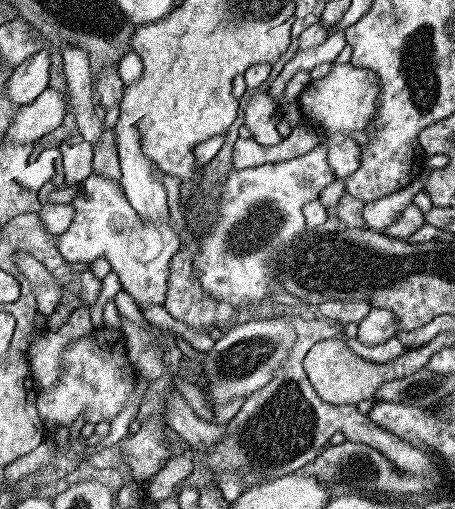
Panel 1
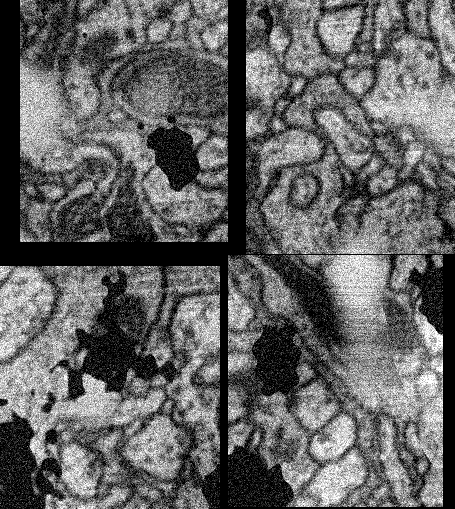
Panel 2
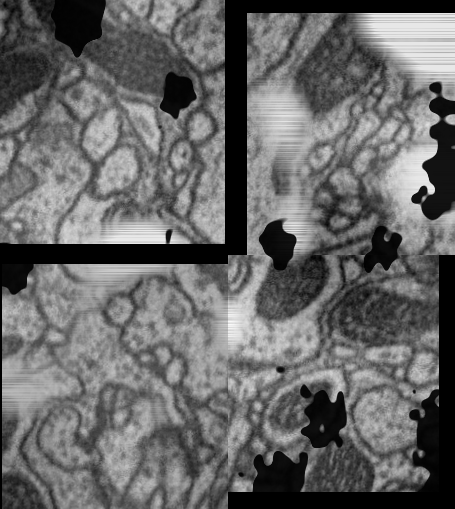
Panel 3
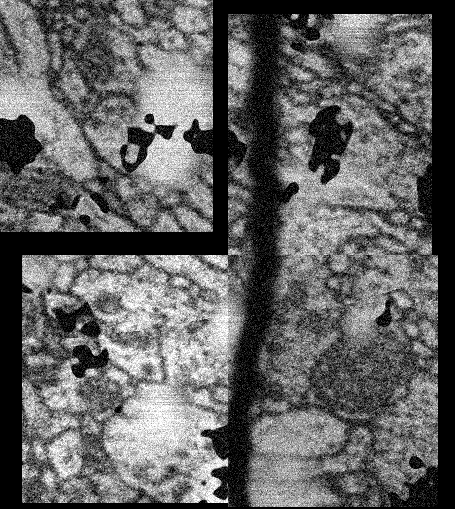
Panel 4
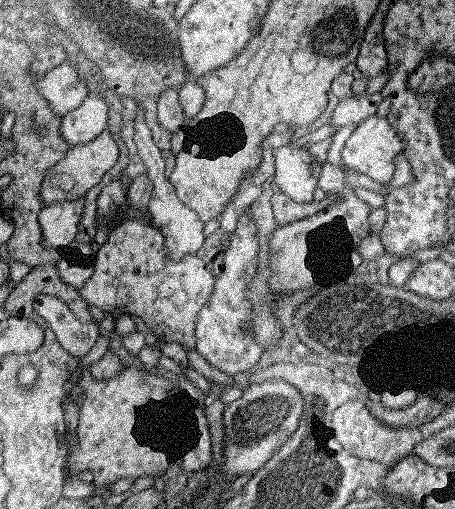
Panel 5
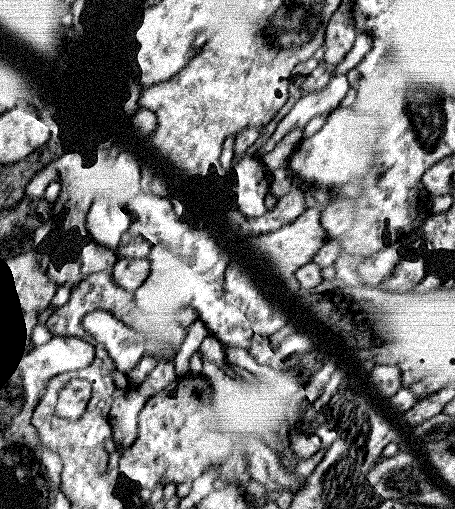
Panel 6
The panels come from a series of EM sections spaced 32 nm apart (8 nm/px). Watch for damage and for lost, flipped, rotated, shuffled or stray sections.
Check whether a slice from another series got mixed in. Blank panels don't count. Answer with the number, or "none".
4

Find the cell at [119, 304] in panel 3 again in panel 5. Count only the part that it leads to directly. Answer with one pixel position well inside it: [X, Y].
[75, 273]

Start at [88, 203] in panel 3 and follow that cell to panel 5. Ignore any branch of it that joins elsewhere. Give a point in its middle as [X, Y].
[60, 222]

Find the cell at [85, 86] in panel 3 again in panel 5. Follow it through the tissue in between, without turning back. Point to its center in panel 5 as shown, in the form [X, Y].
[62, 88]

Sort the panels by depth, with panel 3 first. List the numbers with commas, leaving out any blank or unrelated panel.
3, 1, 6, 2, 5

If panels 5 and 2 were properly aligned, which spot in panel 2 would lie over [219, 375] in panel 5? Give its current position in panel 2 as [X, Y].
[42, 174]

